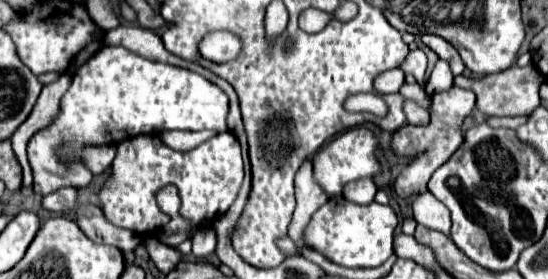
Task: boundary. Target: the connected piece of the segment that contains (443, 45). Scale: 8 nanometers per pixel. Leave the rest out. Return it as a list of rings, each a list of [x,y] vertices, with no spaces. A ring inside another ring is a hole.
[[[423,34],[421,36],[421,41],[431,47],[441,59],[445,59],[449,65],[451,65],[451,71],[453,71],[454,76],[461,75],[465,71],[465,65],[457,53],[457,49],[453,45],[449,45],[445,39],[433,34]]]

